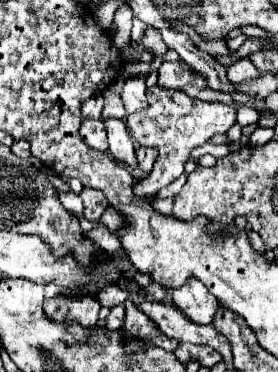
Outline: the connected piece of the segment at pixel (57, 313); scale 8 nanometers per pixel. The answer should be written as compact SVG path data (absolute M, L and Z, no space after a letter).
M90 296L44 300L44 314L52 322L66 322L66 324L80 324L82 328L96 328L98 312L100 312L100 304Z

